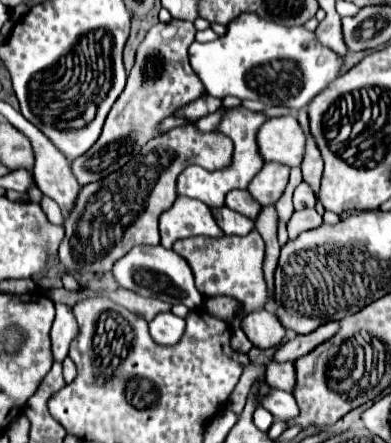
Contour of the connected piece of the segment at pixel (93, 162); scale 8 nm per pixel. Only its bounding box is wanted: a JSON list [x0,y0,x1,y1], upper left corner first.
[71,19,203,185]

